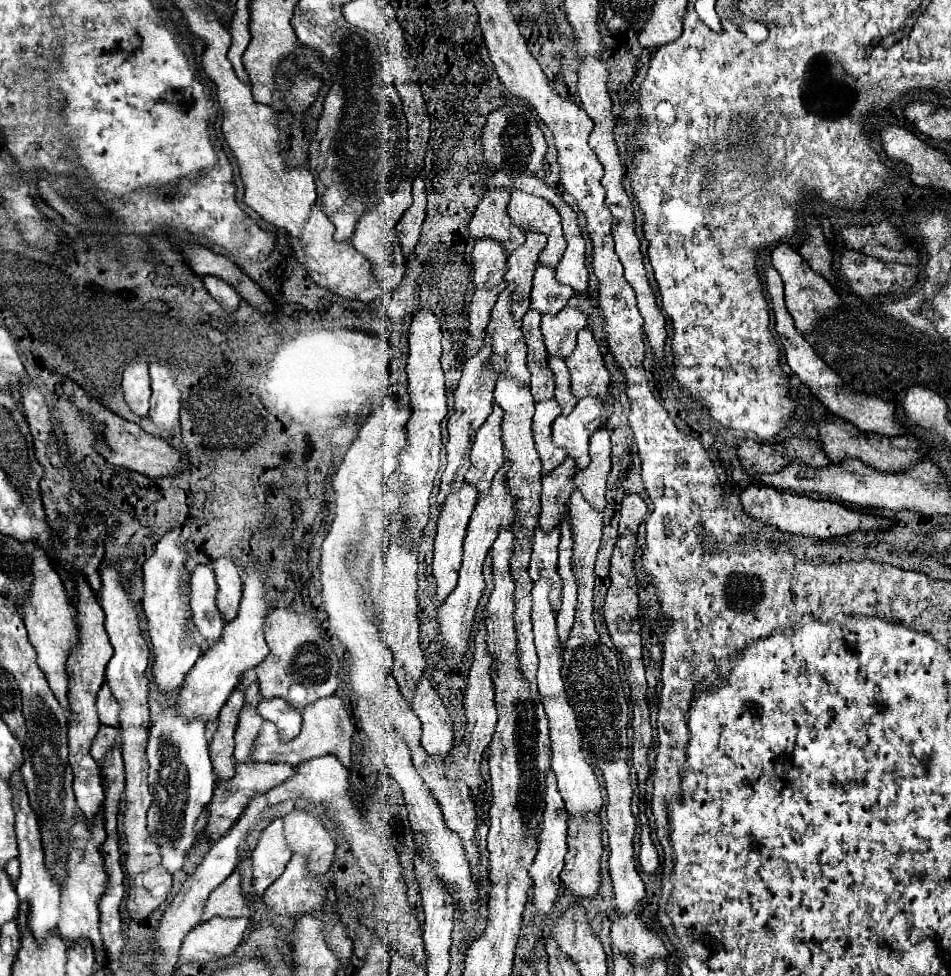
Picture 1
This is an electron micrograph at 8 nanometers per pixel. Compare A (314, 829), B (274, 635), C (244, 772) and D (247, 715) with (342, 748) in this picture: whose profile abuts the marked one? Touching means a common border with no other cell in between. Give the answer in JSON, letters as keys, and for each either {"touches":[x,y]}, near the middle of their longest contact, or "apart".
{"A":"apart","B":{"touches":[317,700]},"C":{"touches":[274,763]},"D":{"touches":[256,741]}}

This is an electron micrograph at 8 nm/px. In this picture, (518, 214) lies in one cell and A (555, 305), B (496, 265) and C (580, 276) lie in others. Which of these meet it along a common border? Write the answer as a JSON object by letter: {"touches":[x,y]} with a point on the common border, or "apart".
{"A":{"touches":[547,264]},"B":"apart","C":{"touches":[561,256]}}

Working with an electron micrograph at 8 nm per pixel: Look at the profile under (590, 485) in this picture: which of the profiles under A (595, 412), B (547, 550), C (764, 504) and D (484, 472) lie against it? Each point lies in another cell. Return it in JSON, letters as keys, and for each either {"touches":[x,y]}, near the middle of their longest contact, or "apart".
{"A":{"touches":[588,447]},"B":"apart","C":"apart","D":"apart"}

